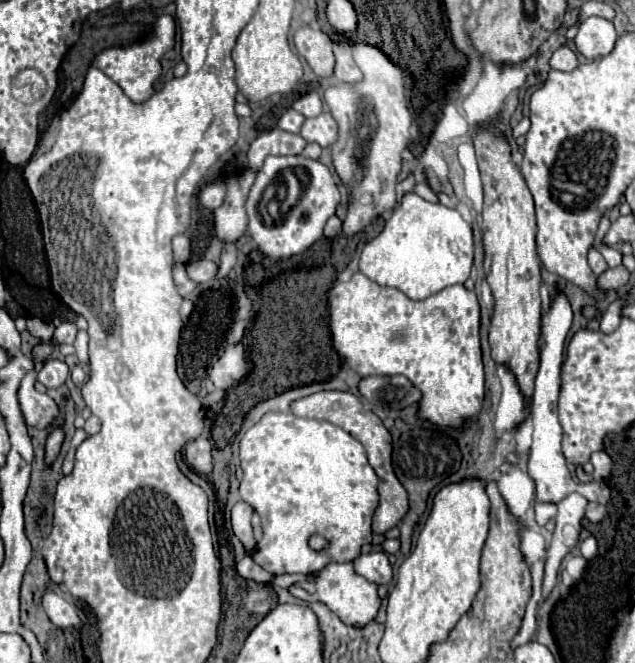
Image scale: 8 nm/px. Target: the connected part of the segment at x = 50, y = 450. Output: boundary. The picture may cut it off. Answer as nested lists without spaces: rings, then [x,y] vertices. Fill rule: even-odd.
[[[55,429],[49,437],[47,437],[47,463],[51,463],[57,453],[59,453],[59,447],[61,447],[61,441],[63,441],[63,431],[61,429]]]

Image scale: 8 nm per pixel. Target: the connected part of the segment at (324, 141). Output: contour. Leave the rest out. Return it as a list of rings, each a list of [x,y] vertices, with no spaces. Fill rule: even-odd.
[[[323,111],[317,117],[305,119],[303,127],[301,127],[301,137],[305,141],[315,141],[321,147],[329,147],[337,141],[337,123],[333,119],[333,115],[329,111]]]

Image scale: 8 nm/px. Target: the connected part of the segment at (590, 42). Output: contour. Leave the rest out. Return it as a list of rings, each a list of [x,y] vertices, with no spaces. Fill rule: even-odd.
[[[587,17],[579,25],[579,33],[575,37],[577,51],[587,59],[597,59],[609,55],[617,41],[617,31],[611,21],[601,17]]]

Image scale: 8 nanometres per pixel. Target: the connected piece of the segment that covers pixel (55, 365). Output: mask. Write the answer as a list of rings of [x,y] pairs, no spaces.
[[[49,359],[39,371],[39,381],[45,387],[61,387],[67,381],[67,377],[69,377],[69,367],[59,359]]]

